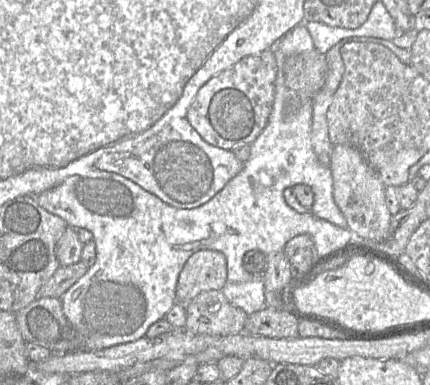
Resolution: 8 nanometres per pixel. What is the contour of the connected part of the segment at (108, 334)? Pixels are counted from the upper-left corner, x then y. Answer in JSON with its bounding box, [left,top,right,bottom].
[35,25,355,351]

